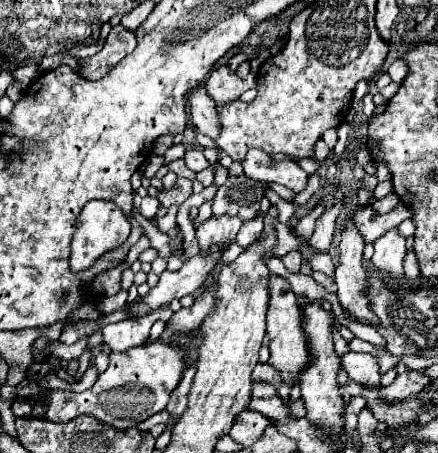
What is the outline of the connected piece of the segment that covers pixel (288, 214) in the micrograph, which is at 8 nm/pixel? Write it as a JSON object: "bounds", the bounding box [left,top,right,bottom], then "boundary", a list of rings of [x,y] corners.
{"bounds":[264,189,298,231],"boundary":[[[272,189],[264,191],[264,195],[266,195],[266,199],[270,199],[270,203],[274,203],[274,205],[280,209],[280,215],[278,215],[278,219],[280,219],[284,225],[288,225],[288,227],[294,231],[292,219],[294,219],[294,215],[296,215],[296,211],[298,211],[296,203],[284,201],[284,199],[282,199],[282,197],[278,197],[278,195],[276,195],[276,191],[272,191]]]}

